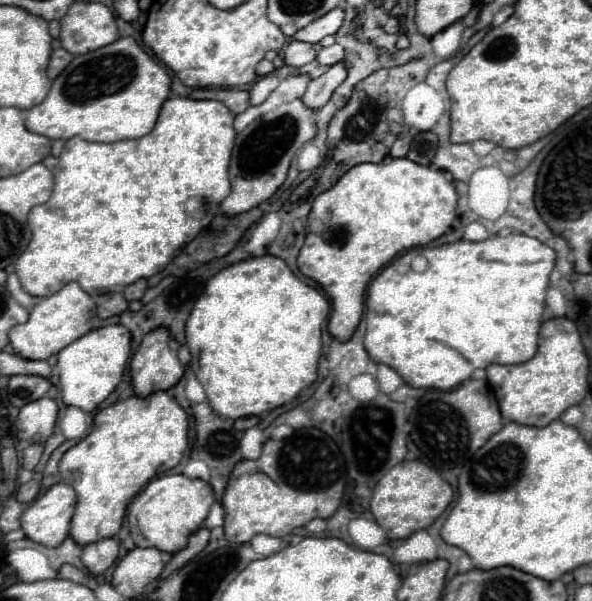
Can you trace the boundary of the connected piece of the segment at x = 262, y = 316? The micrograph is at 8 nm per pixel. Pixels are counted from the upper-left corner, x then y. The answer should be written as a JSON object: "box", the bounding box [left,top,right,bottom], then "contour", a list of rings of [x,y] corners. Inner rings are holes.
{"box":[185,255,329,419],"contour":[[[273,255],[249,257],[213,276],[197,299],[185,327],[189,349],[201,349],[197,379],[203,385],[213,411],[229,419],[239,419],[291,403],[303,387],[309,387],[317,379],[322,329],[329,313],[327,297],[318,288],[293,275],[287,263]]]}

